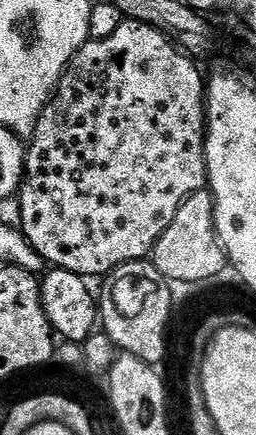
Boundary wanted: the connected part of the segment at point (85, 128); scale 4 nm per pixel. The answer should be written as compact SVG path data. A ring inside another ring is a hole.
M122 20L119 28L115 28L112 36L107 40L90 40L81 47L78 54L74 54L69 65L66 66L61 81L57 84L45 111L39 116L37 127L32 138L28 139L25 151L25 181L19 191L19 201L22 208L21 233L25 235L31 248L48 263L50 267L65 269L84 276L86 279L100 279L110 274L128 262L139 262L152 255L155 244L171 220L175 220L175 212L195 192L206 189L207 164L205 163L205 91L206 79L201 78L197 71L198 63L190 55L180 49L173 39L154 26L142 22Z

